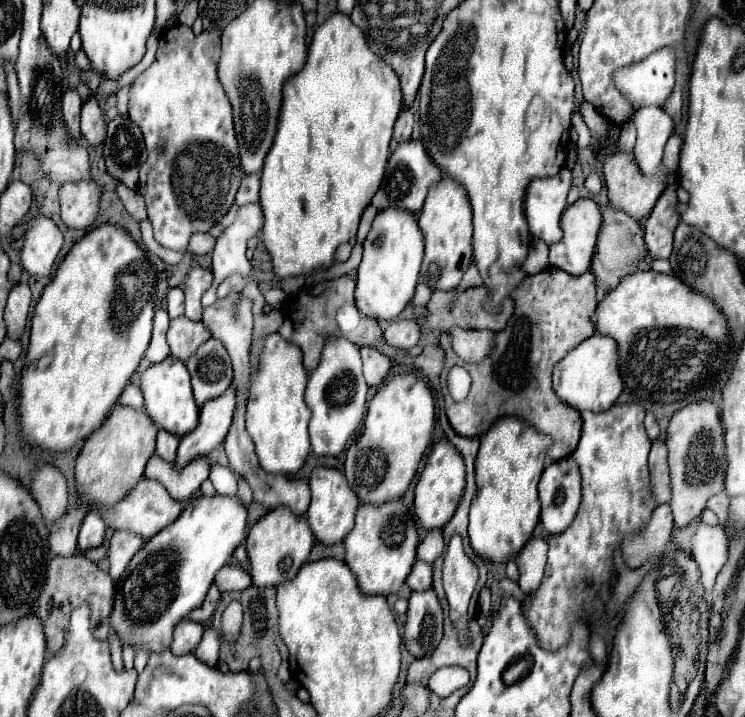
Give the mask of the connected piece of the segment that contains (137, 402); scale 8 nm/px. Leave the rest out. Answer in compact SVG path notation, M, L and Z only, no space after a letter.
M128 384L124 388L124 392L120 394L120 398L118 398L118 404L130 406L130 408L142 408L144 406L144 398L142 398L140 388L136 384Z

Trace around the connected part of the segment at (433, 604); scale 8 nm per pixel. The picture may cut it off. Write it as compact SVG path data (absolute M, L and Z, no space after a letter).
M432 588L426 592L412 592L404 624L406 650L412 656L422 658L436 650L440 638L442 638L442 608L436 598L436 592Z

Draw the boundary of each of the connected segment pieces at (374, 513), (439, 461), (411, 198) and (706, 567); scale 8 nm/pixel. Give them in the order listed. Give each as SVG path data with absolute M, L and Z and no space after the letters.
M390 500L380 506L360 504L356 512L356 524L344 540L346 564L354 572L360 592L366 596L396 594L416 562L416 546L416 524L402 500Z
M442 438L440 442L436 442L432 446L428 462L426 462L426 466L418 478L416 490L414 490L414 510L416 510L420 524L426 530L444 528L444 524L450 520L450 516L454 516L454 512L462 500L464 486L466 486L464 460L462 460L460 452L446 438Z
M416 140L402 142L402 144L394 150L394 154L390 156L390 160L388 160L382 186L380 186L380 190L376 192L376 196L372 198L372 206L378 208L378 210L396 206L396 208L404 208L404 210L408 210L408 212L418 214L420 208L422 208L422 204L424 204L424 198L426 198L426 192L428 192L430 184L438 182L440 178L442 178L442 172L440 172L440 168L430 160L430 156L428 156L426 148L422 146L422 142L416 142Z
M698 524L694 540L692 540L692 556L694 554L696 554L700 574L702 574L700 580L702 580L704 588L712 588L718 572L728 562L728 534L726 534L726 530L722 526L702 526L702 524Z

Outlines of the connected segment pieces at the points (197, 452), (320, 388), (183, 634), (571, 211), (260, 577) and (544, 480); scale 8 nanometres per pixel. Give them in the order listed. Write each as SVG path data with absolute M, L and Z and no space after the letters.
M234 388L216 400L208 400L200 410L200 424L192 434L180 438L174 466L182 470L192 460L210 454L228 434L234 412Z
M328 336L320 354L320 362L310 372L304 394L304 400L312 410L308 430L310 444L316 456L338 456L344 450L348 438L356 434L362 424L362 418L366 416L366 394L368 386L362 376L360 348L344 338Z
M180 620L174 628L174 640L170 644L170 652L178 654L178 656L192 652L202 638L202 630L204 630L202 624L194 624L190 620Z
M592 198L576 200L572 206L568 206L562 214L562 240L550 246L550 266L562 268L564 272L570 272L574 276L582 276L590 268L590 260L596 246L596 236L602 224L600 206Z
M280 506L260 518L248 532L246 552L250 560L250 574L254 586L278 586L284 580L296 576L298 568L306 562L314 544L314 534L304 516L292 514L292 510Z
M572 458L550 464L540 478L540 522L548 534L564 532L580 506L580 470Z

